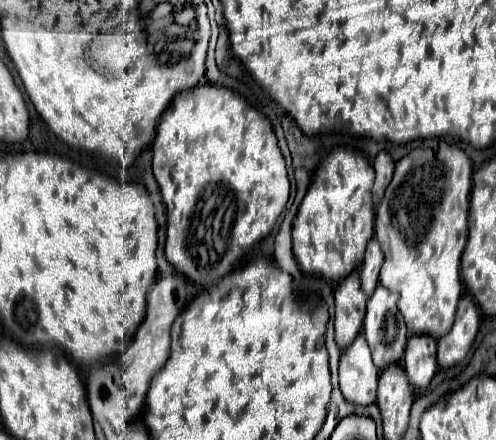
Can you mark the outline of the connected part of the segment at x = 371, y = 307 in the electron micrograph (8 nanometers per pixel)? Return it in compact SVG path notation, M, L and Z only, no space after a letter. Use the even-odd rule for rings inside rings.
M377 287L367 301L363 335L373 351L377 369L385 369L403 359L407 345L407 327L397 309L397 295L385 287Z

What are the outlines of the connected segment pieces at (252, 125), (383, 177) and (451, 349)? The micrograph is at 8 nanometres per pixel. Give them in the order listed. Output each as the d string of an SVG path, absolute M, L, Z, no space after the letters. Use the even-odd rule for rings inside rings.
M197 85L179 93L167 107L153 141L153 175L167 207L167 261L203 287L231 273L245 249L269 235L289 201L287 167L269 119L237 91L219 85Z
M381 151L377 157L375 157L375 173L377 173L377 179L375 179L375 187L373 187L373 203L379 205L381 199L383 199L383 193L387 189L387 185L391 183L393 179L393 173L395 173L395 161L391 159L389 153Z
M463 295L451 331L437 343L437 363L441 369L449 369L465 359L475 341L477 329L479 329L479 307L471 299L471 295Z

